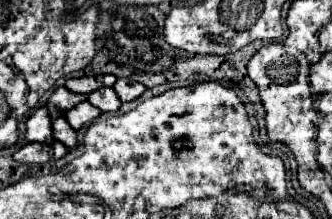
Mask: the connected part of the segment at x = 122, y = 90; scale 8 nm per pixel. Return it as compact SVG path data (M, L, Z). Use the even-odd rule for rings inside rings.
M119 78L113 88L115 88L117 96L121 98L121 102L131 102L145 92L145 86L141 82L133 82L133 80L127 80L127 78Z

